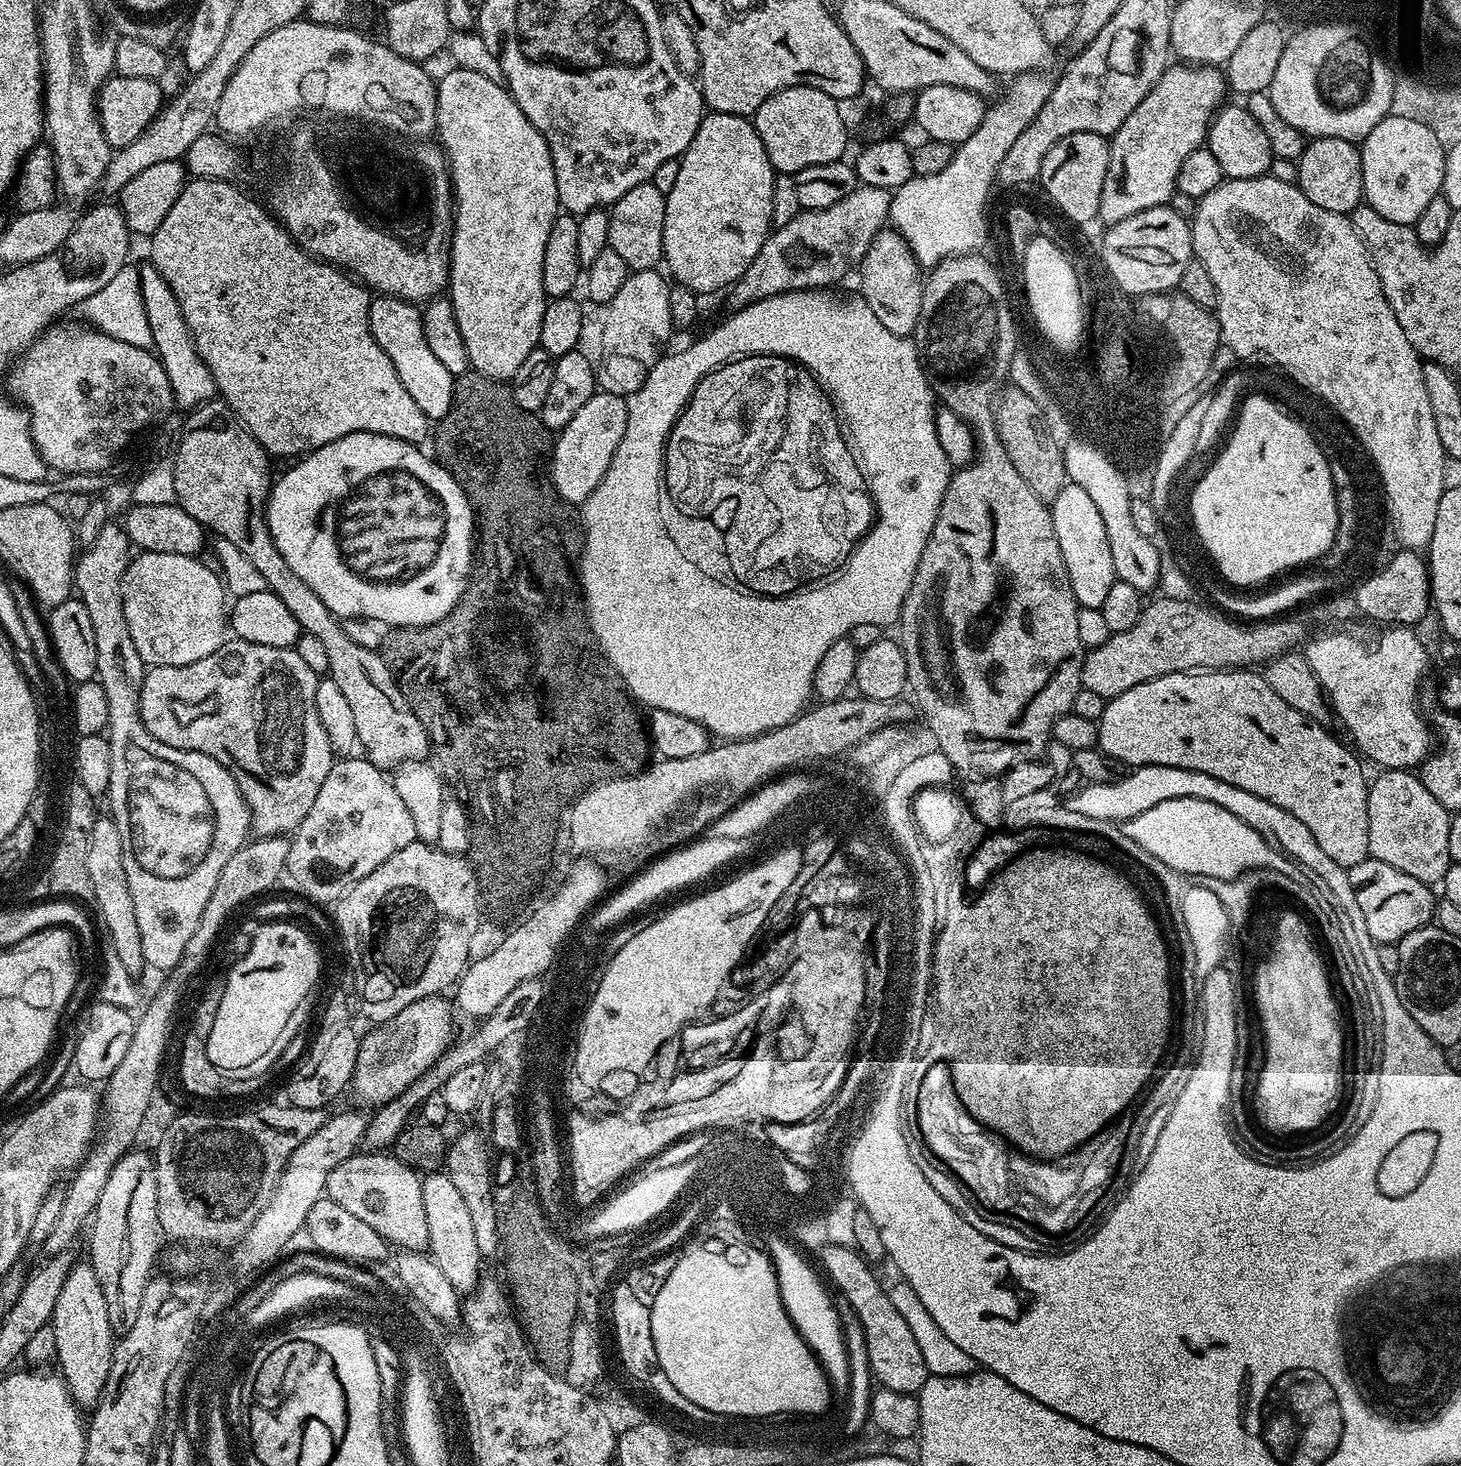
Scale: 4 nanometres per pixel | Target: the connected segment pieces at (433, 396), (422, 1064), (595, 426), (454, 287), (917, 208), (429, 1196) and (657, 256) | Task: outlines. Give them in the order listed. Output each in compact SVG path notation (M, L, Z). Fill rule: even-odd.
M377 295L368 311L368 321L378 346L382 346L390 362L394 362L394 370L398 370L398 378L402 378L402 386L406 386L410 398L418 402L418 410L422 410L429 421L439 422L452 405L454 377L442 362L438 362L438 358L434 358L430 346L426 346L421 309L411 300Z
M443 995L424 996L418 1002L406 1006L394 1018L377 1023L373 1032L363 1033L358 1050L358 1062L354 1066L354 1074L350 1085L350 1096L360 1104L374 1104L381 1106L390 1103L396 1096L402 1094L404 1090L416 1078L423 1074L432 1064L438 1062L439 1058L453 1043L452 1036L452 1012L454 1008L451 1003L444 1001Z
M603 390L593 392L591 398L570 418L567 426L559 429L552 446L550 457L550 475L558 495L573 506L583 505L590 494L602 482L606 470L610 470L610 458L618 450L618 442L626 434L628 401L623 396L616 396Z
M457 66L450 68L449 72L436 84L436 118L434 121L434 133L436 132L441 146L444 147L442 155L447 160L454 197L454 219L450 224L452 256L450 252L447 291L450 293L450 299L454 306L454 318L458 318L458 330L462 330L462 342L466 342L469 365L491 380L508 382L518 370L518 366L522 366L522 361L537 348L542 334L542 314L546 303L542 286L542 254L546 254L546 238L550 238L550 226L554 226L554 218L561 211L558 186L554 178L554 162L546 138L533 126L530 118L526 118L526 114L522 114L518 102L507 87L490 81L489 78L478 74L477 71Z
M1039 70L1013 75L1010 80L1012 85L1005 90L1004 97L985 111L978 130L974 130L974 134L970 134L970 138L966 138L966 142L955 149L953 160L941 173L930 174L929 177L913 175L901 188L892 192L892 205L888 211L891 227L904 237L917 264L931 270L951 256L967 256L979 249L976 247L984 240L984 203L994 185L996 172L1006 154L1010 154L1010 146L1018 142L1018 134L1022 134L1022 130L1036 120L1038 110L1042 110L1046 98L1052 93L1053 77L1044 74Z
M429 1171L422 1180L422 1206L426 1206L427 1251L459 1294L470 1294L479 1284L482 1273L478 1241L474 1235L474 1221L462 1199L458 1186L449 1178L447 1171Z
M650 182L634 186L634 190L626 190L622 198L611 205L608 212L610 230L608 231L608 247L619 254L622 262L632 272L655 269L664 259L664 223L666 222L666 192L664 188L654 186Z

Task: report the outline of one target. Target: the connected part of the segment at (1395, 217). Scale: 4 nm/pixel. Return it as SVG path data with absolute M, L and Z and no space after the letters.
M1385 117L1378 125L1380 128L1372 132L1372 137L1359 145L1364 200L1378 210L1382 218L1390 218L1390 222L1415 225L1418 214L1422 214L1422 210L1426 210L1442 192L1440 148L1436 148L1436 140L1432 140L1420 124L1412 124L1412 120Z

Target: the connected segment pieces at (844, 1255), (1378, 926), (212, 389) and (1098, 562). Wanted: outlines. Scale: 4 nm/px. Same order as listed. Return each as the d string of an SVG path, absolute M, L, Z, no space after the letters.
M829 1243L828 1249L824 1252L824 1268L828 1271L827 1279L832 1279L831 1287L844 1295L846 1303L852 1307L852 1312L856 1315L856 1320L860 1323L860 1328L864 1331L864 1352L868 1355L868 1364L872 1367L872 1372L876 1375L876 1384L881 1388L889 1388L890 1390L898 1390L899 1392L919 1393L920 1387L928 1381L929 1373L926 1361L922 1358L922 1353L917 1345L917 1340L913 1337L911 1331L906 1324L905 1319L898 1314L898 1309L891 1302L889 1289L880 1285L878 1277L872 1273L873 1265L865 1260L855 1247L847 1244Z
M1371 858L1347 869L1347 874L1366 921L1369 938L1377 945L1395 945L1406 934L1410 934L1410 930L1433 923L1438 900L1432 897L1433 889L1418 882L1418 878L1410 878L1410 874L1402 874L1402 870L1394 870L1394 866Z
M144 262L144 265L139 265L138 271L140 274L139 299L142 301L142 307L146 314L146 322L150 326L152 348L155 355L160 357L160 365L166 370L166 378L170 378L172 399L175 407L177 409L192 408L188 410L199 409L201 404L205 404L207 400L213 399L217 395L214 374L210 374L206 362L198 354L196 343L193 342L190 330L186 326L186 318L182 318L182 310L178 306L178 298L174 298L174 290L170 290L166 278L162 278L162 274L158 274L158 270L151 262Z
M1068 482L1050 503L1050 511L1054 522L1054 534L1058 538L1058 546L1066 562L1076 603L1081 608L1100 609L1102 602L1106 602L1106 593L1117 579L1114 558L1110 554L1110 542L1106 538L1106 526L1102 522L1102 514L1098 514L1098 506L1094 506L1090 494L1082 490L1078 482Z

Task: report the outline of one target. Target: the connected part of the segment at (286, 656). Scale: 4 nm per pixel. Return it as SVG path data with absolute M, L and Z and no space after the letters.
M225 639L214 654L190 662L190 666L152 666L144 673L140 691L140 717L150 734L166 746L187 752L201 752L230 770L242 798L252 811L251 831L257 837L291 834L310 814L326 774L330 774L334 753L330 738L318 718L316 686L318 674L298 658L295 647L279 648Z

